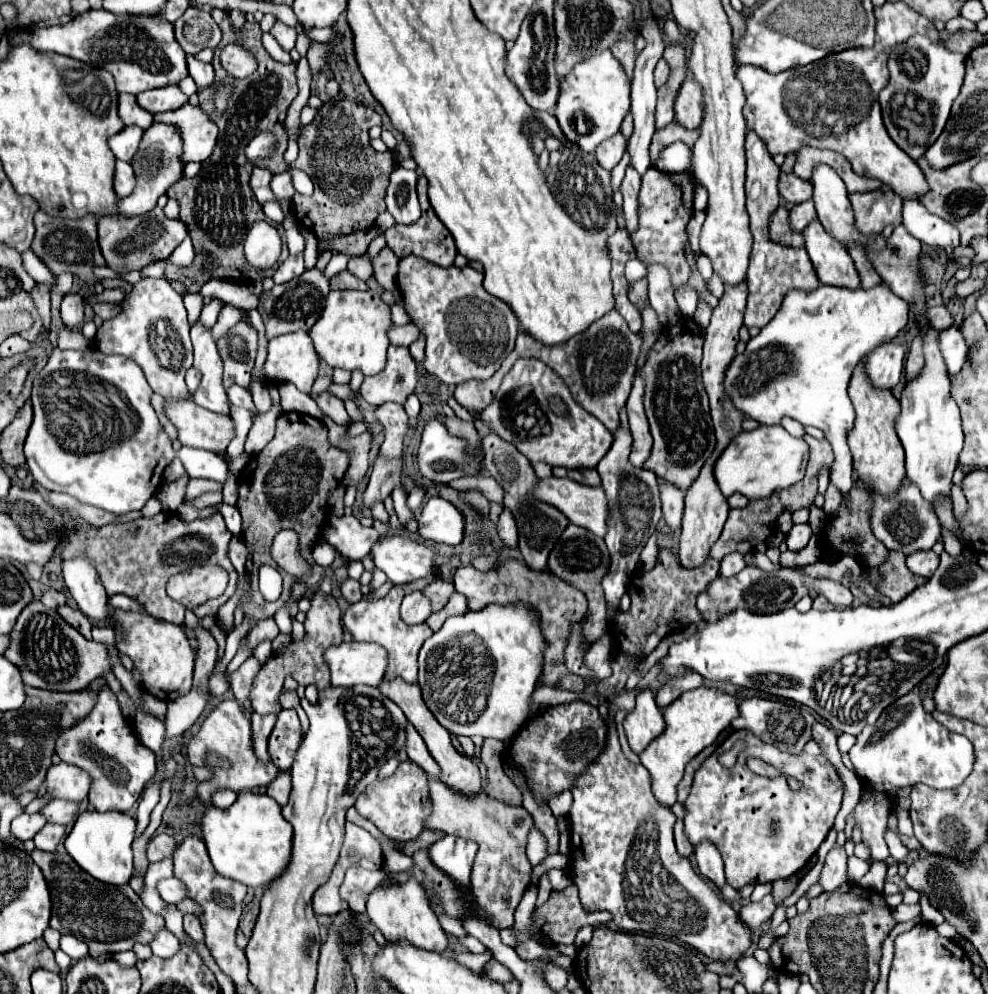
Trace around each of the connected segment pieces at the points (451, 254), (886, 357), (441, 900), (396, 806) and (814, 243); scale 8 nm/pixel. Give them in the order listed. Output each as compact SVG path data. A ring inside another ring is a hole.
M420 176L418 180L418 198L420 198L420 206L422 206L422 218L410 226L396 226L396 228L390 228L386 230L386 242L388 246L392 248L392 252L398 258L404 258L408 254L416 254L416 256L422 256L438 266L452 266L454 264L454 258L456 258L456 246L454 246L454 238L452 234L446 230L446 226L438 220L438 216L434 214L430 202L428 202L428 196L426 196L426 190L428 190L428 182L424 176Z
M896 342L880 344L866 356L866 374L878 388L894 388L904 368L904 348Z
M418 850L414 856L414 866L406 872L398 872L392 874L388 878L388 882L392 884L404 884L410 876L416 878L426 896L432 896L432 904L440 904L444 908L444 912L452 918L462 918L466 914L466 904L460 898L458 888L452 884L452 880L448 880L448 876L444 872L440 872L428 858L428 850Z
M404 760L392 776L368 784L368 788L358 796L354 806L388 838L398 842L414 840L424 830L424 820L428 818L428 812L432 812L428 796L428 774L416 762Z
M818 220L808 224L808 228L804 230L804 238L806 238L806 252L822 284L844 286L844 288L860 286L860 276L848 250L840 242L836 242L822 228Z

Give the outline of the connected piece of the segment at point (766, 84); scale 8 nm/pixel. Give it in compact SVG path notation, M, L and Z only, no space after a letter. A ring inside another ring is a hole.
M886 2L882 8L874 8L874 16L878 38L872 48L848 48L780 74L770 74L756 66L738 66L736 78L742 82L746 94L744 118L748 130L760 136L772 156L796 154L804 146L828 148L844 154L856 174L880 180L904 200L916 200L928 192L928 182L922 168L888 140L878 94L888 86L886 62L892 46L906 42L916 32L928 36L932 42L940 42L940 34L926 16L920 16L904 2Z

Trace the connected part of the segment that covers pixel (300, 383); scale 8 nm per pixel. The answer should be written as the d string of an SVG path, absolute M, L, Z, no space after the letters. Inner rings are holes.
M294 332L268 342L268 358L262 374L274 382L294 382L300 392L310 394L318 376L318 364L320 358L308 332Z

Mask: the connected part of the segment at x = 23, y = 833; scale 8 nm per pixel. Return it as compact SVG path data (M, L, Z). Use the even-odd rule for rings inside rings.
M20 814L18 818L14 818L12 820L12 834L18 838L18 840L22 840L22 842L26 842L26 840L30 840L30 838L34 838L36 836L36 832L40 832L40 828L46 824L46 820L44 820L44 816L42 814Z

